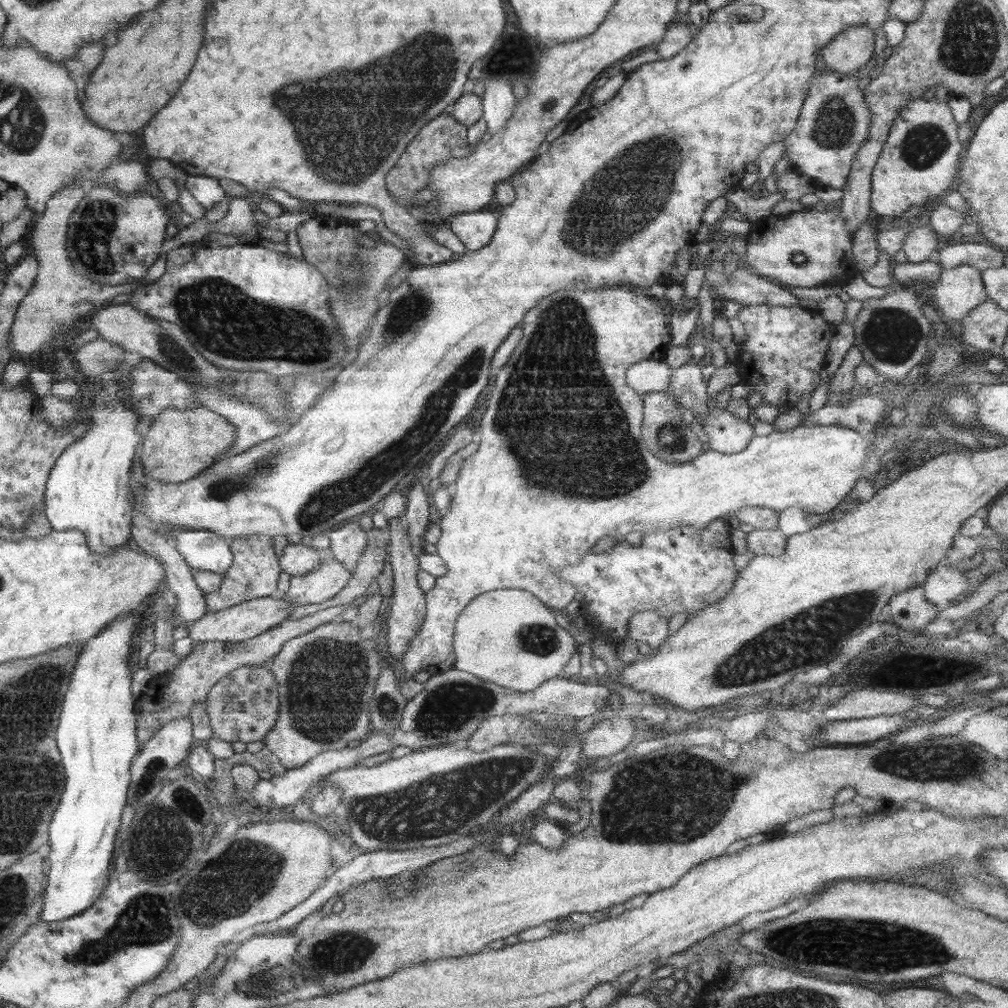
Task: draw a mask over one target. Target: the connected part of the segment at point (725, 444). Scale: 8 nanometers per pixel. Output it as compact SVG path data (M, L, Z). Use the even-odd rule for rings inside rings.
M712 409L701 419L701 424L709 438L710 448L726 454L742 452L754 436L753 426L748 420L742 420L728 410Z

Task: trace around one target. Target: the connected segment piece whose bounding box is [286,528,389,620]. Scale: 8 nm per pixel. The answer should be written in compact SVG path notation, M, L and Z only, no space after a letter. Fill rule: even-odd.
M378 528L366 531L366 538L368 538L368 544L360 560L358 560L354 572L350 575L348 583L342 587L342 590L330 600L326 600L326 602L293 607L286 620L296 620L296 618L302 618L320 610L350 603L368 595L367 589L370 583L377 580L380 571L384 569L386 555L389 555L387 553L389 541L386 540L384 532Z

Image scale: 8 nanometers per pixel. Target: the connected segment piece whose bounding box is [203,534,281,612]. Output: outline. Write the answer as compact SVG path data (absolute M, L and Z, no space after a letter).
M263 534L244 535L230 538L229 544L233 561L230 568L222 574L222 584L212 592L203 593L207 610L216 612L250 599L277 596L281 568L274 552L272 537Z

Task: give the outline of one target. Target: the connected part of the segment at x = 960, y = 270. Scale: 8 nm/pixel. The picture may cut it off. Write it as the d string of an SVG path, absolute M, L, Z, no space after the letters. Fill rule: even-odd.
M969 265L943 270L934 287L934 299L943 316L956 324L978 304L988 299L981 280L981 272Z

